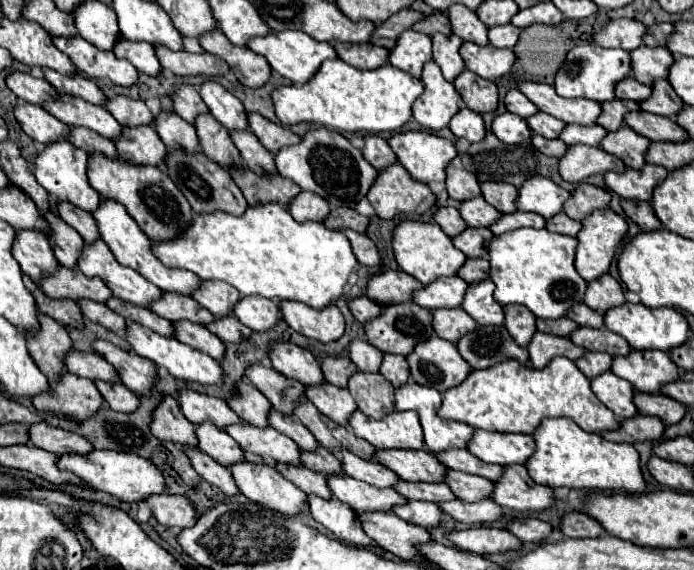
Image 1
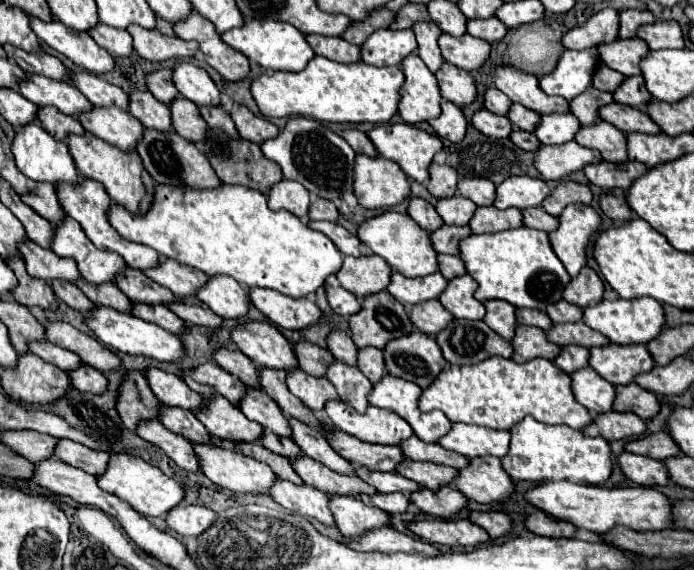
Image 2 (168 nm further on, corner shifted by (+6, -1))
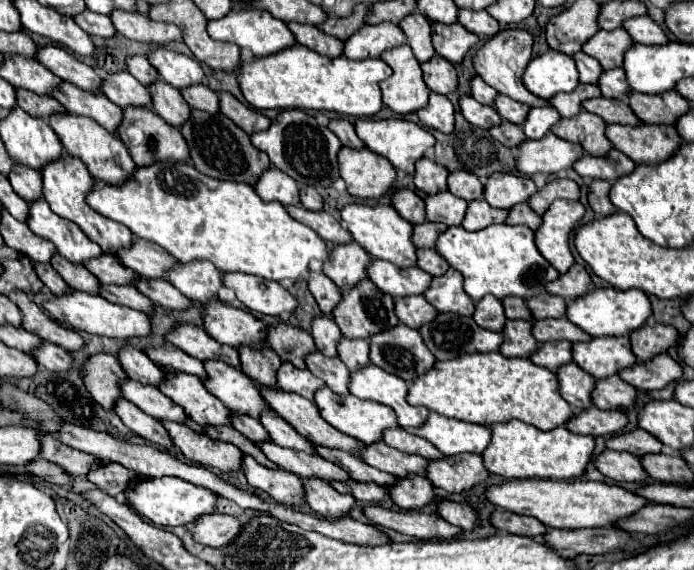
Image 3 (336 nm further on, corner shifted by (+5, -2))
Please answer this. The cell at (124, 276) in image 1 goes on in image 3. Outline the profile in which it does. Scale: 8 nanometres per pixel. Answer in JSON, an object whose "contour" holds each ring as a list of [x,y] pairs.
{"contour":[[[38,198],[28,204],[28,228],[38,236],[50,240],[58,254],[74,264],[82,264],[94,256],[100,256],[102,250],[94,244],[74,222],[54,214],[44,198]]]}

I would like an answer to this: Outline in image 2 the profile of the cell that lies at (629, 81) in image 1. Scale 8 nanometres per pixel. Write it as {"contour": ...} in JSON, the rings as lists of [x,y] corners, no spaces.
{"contour":[[[601,65],[601,67],[597,67],[597,75],[593,75],[593,87],[599,91],[615,93],[615,89],[623,83],[623,79],[625,79],[625,75]]]}

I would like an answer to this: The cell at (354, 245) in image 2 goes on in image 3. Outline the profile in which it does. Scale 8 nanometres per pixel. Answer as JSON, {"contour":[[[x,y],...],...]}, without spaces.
{"contour":[[[286,206],[286,210],[288,210],[288,214],[290,214],[294,220],[310,226],[324,242],[342,244],[342,242],[350,242],[350,240],[352,240],[350,232],[346,232],[346,230],[340,226],[340,222],[334,220],[334,218],[332,218],[330,214],[326,214],[326,212],[312,212],[312,210],[306,210],[306,208],[302,208],[302,206]]]}

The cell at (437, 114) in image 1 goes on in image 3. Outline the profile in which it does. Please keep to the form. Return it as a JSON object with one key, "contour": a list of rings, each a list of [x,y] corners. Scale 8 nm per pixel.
{"contour":[[[402,44],[390,48],[382,52],[380,58],[392,68],[390,80],[380,84],[382,102],[396,114],[416,112],[418,108],[426,106],[430,90],[424,84],[420,64],[414,58],[410,46]]]}

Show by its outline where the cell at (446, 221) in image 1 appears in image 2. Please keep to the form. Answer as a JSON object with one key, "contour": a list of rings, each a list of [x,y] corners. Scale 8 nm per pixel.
{"contour":[[[411,199],[407,213],[415,223],[419,223],[427,231],[437,231],[445,225],[443,219],[439,217],[437,209],[431,203],[427,203],[425,199]]]}

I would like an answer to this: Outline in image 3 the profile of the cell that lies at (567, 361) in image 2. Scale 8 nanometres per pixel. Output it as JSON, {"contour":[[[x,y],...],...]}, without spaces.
{"contour":[[[558,340],[558,342],[544,342],[544,344],[538,344],[538,350],[534,354],[530,354],[528,358],[538,364],[538,366],[544,366],[548,370],[558,370],[564,362],[570,362],[572,356],[570,356],[570,342],[566,340]]]}

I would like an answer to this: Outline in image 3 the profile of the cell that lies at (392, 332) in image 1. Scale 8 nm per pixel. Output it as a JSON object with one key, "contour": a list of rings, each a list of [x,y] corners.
{"contour":[[[366,278],[358,282],[354,288],[342,290],[342,298],[338,306],[332,310],[332,318],[346,338],[368,338],[398,324],[398,318],[394,314],[394,298],[374,288],[374,284],[370,284],[370,280]]]}

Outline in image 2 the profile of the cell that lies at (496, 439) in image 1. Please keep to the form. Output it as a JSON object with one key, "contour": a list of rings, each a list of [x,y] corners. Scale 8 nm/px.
{"contour":[[[453,423],[449,435],[445,435],[439,445],[455,453],[461,453],[469,459],[485,457],[485,455],[503,459],[503,455],[509,451],[509,441],[511,441],[509,431]]]}

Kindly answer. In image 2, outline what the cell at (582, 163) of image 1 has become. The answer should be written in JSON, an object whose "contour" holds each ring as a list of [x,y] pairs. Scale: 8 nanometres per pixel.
{"contour":[[[577,141],[563,145],[541,145],[535,157],[535,167],[545,181],[561,181],[567,175],[583,169],[589,163],[601,163],[601,155],[595,149],[585,149]]]}

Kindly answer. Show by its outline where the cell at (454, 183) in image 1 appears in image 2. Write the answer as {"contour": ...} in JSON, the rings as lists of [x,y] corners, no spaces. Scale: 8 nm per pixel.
{"contour":[[[433,163],[429,167],[429,193],[437,199],[447,199],[447,197],[455,197],[457,195],[457,183],[459,183],[459,175],[457,171],[453,171],[453,167],[449,165],[437,165]]]}

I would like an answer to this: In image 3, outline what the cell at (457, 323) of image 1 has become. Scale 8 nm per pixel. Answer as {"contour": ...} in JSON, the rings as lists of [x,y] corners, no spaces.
{"contour":[[[406,296],[394,300],[394,312],[398,320],[410,328],[418,328],[436,316],[436,310],[426,302],[424,296]]]}

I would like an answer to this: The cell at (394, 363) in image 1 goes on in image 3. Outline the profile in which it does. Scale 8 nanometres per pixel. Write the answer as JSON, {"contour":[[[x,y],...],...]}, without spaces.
{"contour":[[[340,338],[338,340],[338,358],[348,366],[348,370],[358,370],[366,366],[368,360],[368,342],[366,340],[350,340]]]}

